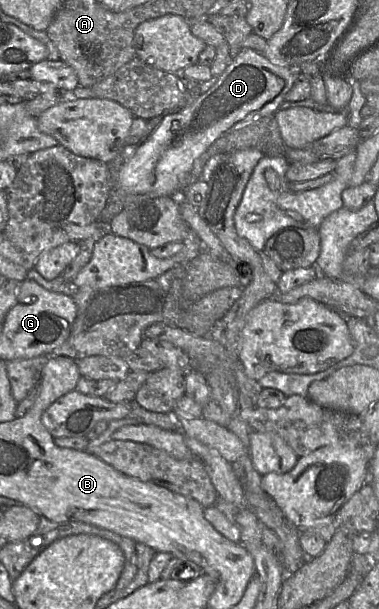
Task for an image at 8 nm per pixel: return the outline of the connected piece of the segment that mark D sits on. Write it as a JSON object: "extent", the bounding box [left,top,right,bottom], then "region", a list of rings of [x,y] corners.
{"extent":[115,48,296,198],"region":[[[242,48],[208,92],[201,94],[190,106],[165,117],[150,137],[128,155],[116,174],[115,187],[129,194],[145,194],[149,198],[174,195],[179,195],[180,198],[183,178],[191,169],[193,162],[228,131],[240,130],[260,117],[275,116],[284,103],[286,94],[291,90],[296,74],[296,68],[273,64],[262,53]]]}

